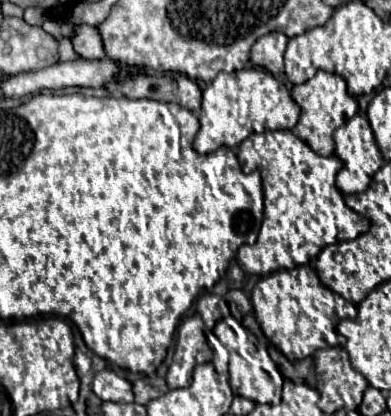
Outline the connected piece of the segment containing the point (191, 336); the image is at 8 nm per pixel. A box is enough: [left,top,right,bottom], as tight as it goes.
[166,315,212,387]

